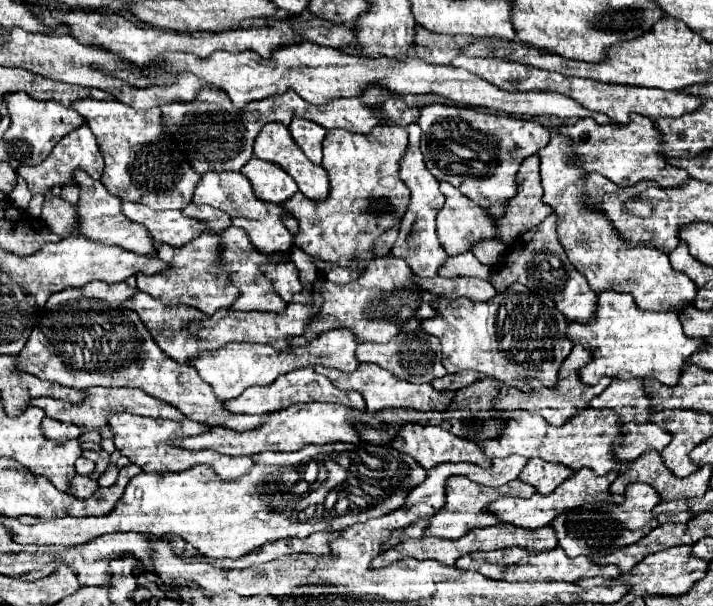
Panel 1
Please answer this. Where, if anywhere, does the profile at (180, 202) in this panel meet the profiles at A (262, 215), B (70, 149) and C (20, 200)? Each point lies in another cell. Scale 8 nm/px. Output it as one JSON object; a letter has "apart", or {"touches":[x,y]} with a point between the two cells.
{"A":{"touches":[194,188]},"B":{"touches":[98,148]},"C":"apart"}

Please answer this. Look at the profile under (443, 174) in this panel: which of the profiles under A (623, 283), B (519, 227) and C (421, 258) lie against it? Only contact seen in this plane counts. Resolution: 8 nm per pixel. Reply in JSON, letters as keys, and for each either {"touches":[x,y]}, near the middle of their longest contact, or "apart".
{"A":{"touches":[547,142]},"B":{"touches":[517,187]},"C":{"touches":[422,154]}}

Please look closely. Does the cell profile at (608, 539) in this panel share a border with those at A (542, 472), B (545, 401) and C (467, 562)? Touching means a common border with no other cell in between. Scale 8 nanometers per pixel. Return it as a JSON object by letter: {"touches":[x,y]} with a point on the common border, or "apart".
{"A":"apart","B":"apart","C":{"touches":[572,557]}}

